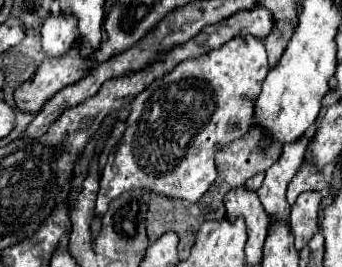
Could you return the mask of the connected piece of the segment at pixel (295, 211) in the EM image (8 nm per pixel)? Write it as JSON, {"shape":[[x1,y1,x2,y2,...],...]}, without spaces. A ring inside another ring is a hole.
{"shape":[[310,191,310,193,300,193,296,203,292,205,288,223,290,223,292,235,294,235,296,251,300,251,312,239,312,235,318,231,322,199,324,197,320,191]]}

